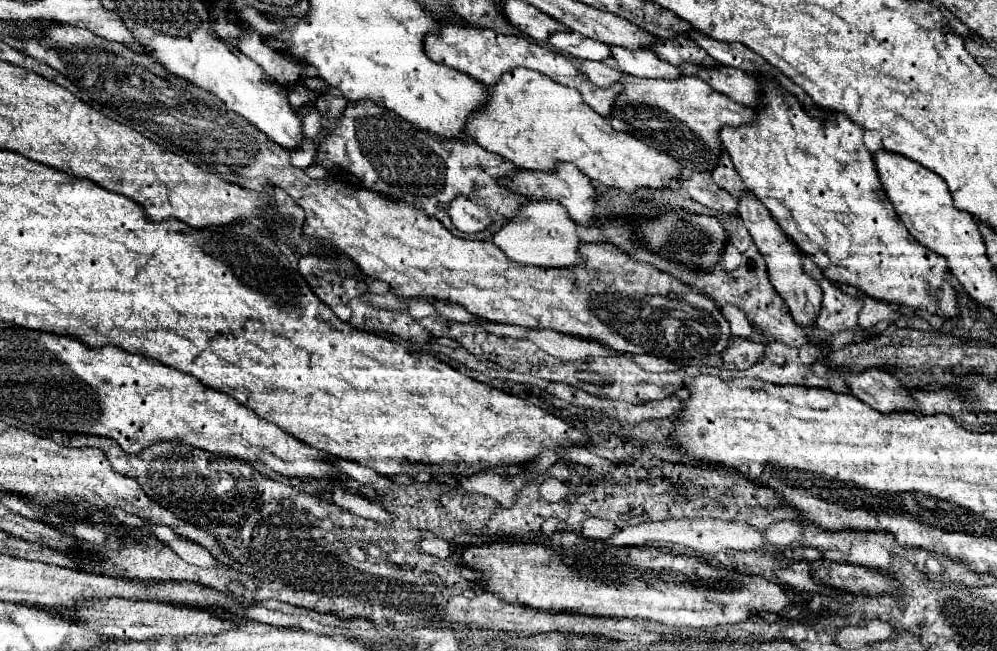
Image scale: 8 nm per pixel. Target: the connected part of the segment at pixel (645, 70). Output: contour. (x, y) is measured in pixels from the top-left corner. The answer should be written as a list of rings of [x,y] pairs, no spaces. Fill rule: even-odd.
[[[611,45],[609,49],[619,71],[623,73],[629,73],[635,77],[651,77],[651,79],[681,75],[673,65],[659,59],[651,49],[627,49],[617,45]]]

